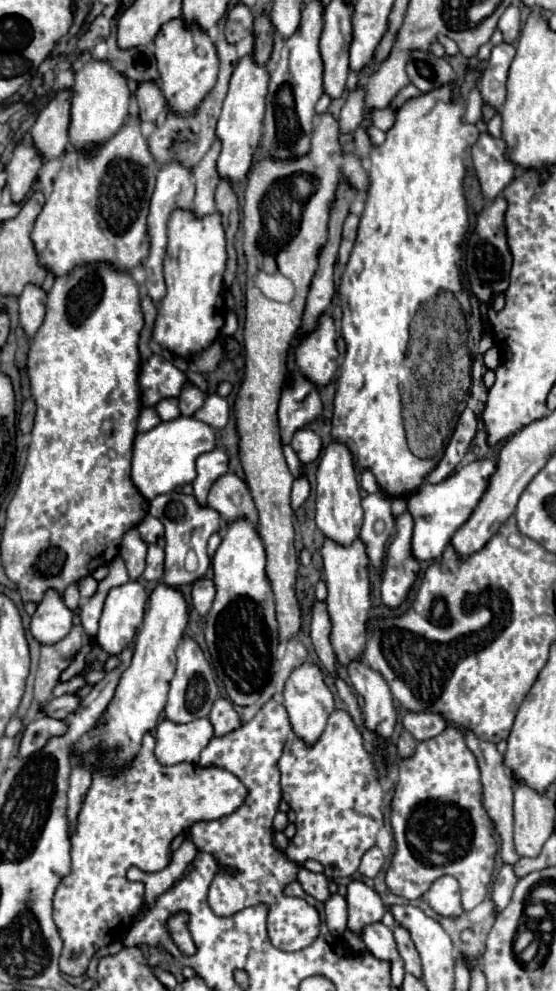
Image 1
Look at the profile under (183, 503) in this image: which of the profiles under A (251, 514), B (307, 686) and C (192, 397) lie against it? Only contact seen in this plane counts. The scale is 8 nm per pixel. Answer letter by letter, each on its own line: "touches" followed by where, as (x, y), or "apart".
A: touches (217, 512)
B: apart
C: apart

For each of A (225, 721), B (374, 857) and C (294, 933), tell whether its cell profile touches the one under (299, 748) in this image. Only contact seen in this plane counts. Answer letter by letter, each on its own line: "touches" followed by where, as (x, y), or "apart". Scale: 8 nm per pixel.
A: apart
B: touches (361, 858)
C: touches (279, 768)

